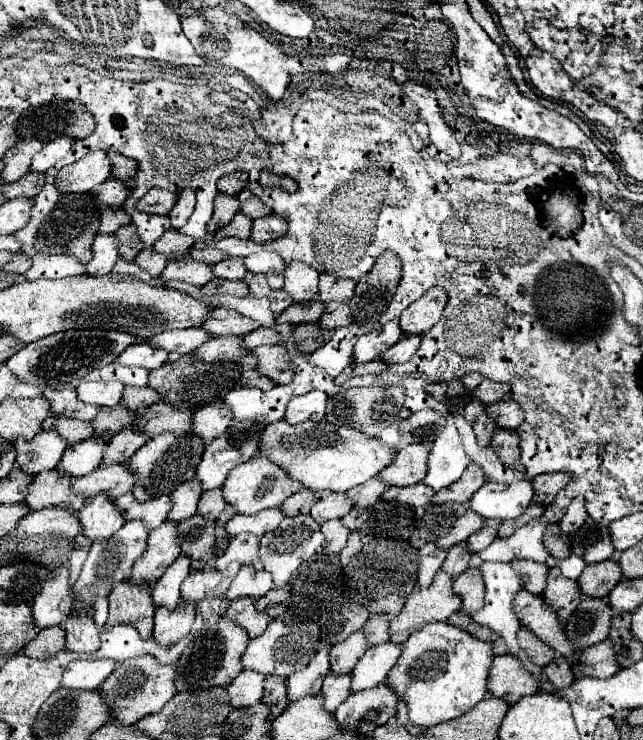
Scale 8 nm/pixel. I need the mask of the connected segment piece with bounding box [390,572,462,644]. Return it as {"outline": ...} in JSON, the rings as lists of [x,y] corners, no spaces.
{"outline":[[[438,572],[426,590],[414,590],[402,612],[390,622],[390,642],[402,644],[406,638],[430,622],[442,622],[460,608],[460,598],[452,592],[452,578]]]}

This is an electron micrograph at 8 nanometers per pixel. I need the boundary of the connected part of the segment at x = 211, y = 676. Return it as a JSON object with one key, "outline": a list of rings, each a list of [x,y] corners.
{"outline":[[[224,598],[204,600],[200,604],[200,612],[204,616],[204,628],[200,630],[200,634],[194,636],[194,640],[188,644],[188,648],[182,652],[176,664],[176,690],[178,692],[228,686],[240,674],[242,670],[240,656],[244,654],[248,646],[248,636],[246,636],[246,630],[242,630],[236,622],[222,616],[226,608],[228,608],[228,602]]]}

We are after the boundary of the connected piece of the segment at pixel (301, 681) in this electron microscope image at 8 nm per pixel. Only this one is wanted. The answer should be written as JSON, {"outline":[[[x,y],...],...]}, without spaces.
{"outline":[[[329,646],[323,647],[304,670],[288,678],[288,700],[296,702],[304,696],[318,696],[324,676],[330,671]]]}

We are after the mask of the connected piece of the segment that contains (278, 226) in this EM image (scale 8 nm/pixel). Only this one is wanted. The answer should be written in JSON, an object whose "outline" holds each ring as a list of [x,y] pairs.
{"outline":[[[268,214],[268,216],[264,216],[264,218],[254,220],[250,240],[256,242],[256,244],[272,242],[272,240],[276,240],[276,238],[282,238],[282,236],[286,234],[286,230],[288,230],[286,220],[282,220],[282,218],[276,216],[276,214]]]}

